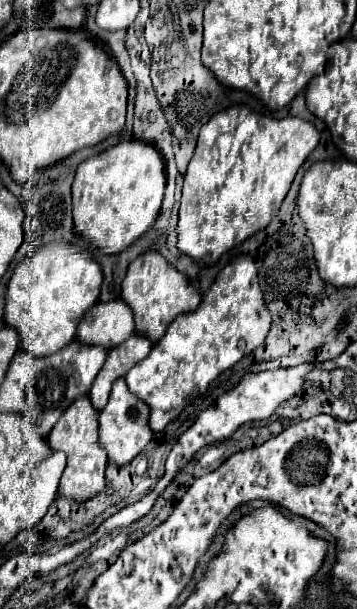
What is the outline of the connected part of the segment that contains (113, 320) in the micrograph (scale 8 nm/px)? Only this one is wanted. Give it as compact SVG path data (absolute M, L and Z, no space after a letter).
M122 300L98 302L78 324L78 340L112 350L134 334L134 314Z

